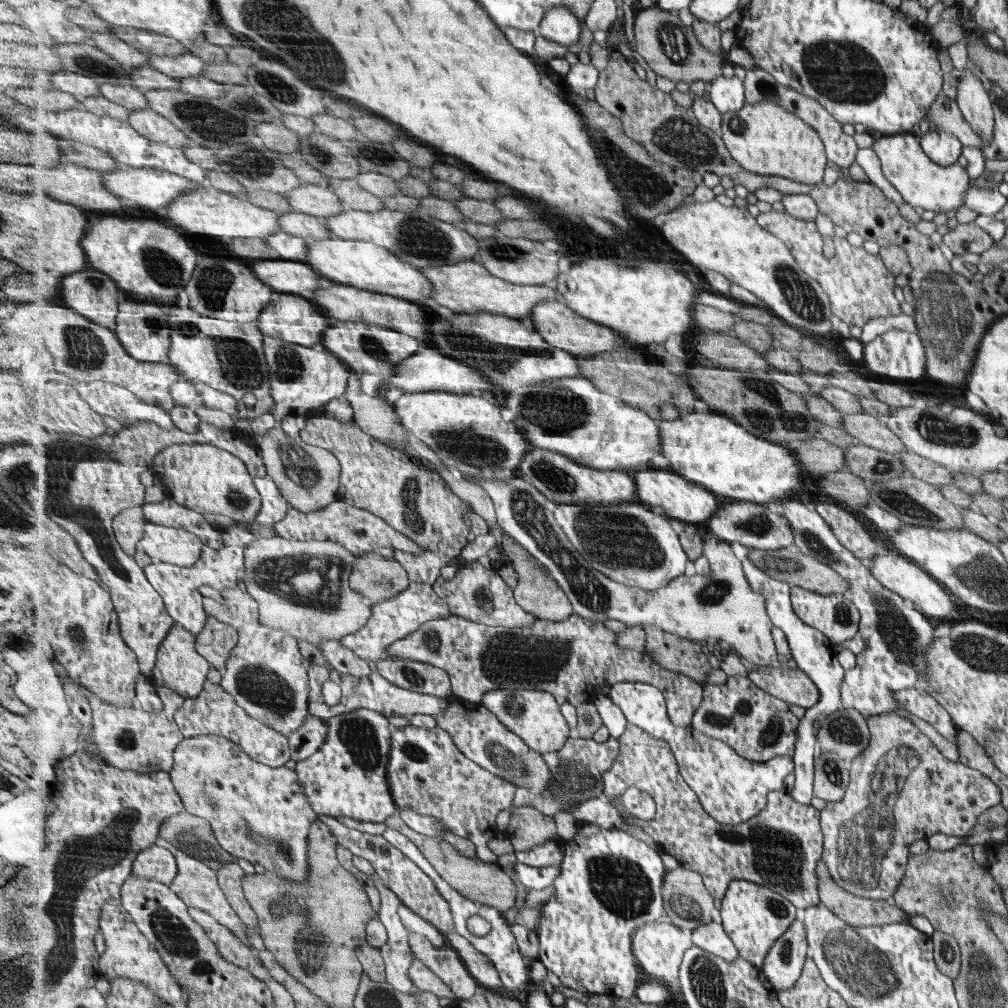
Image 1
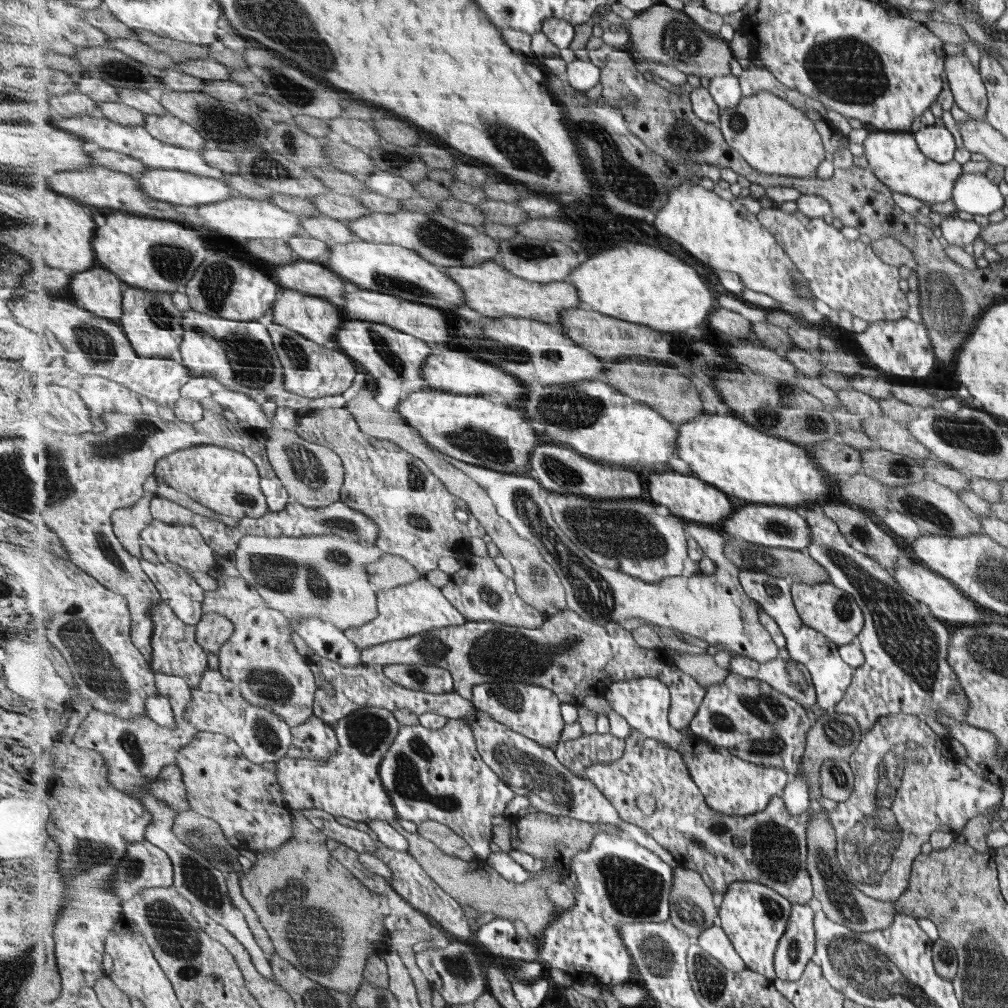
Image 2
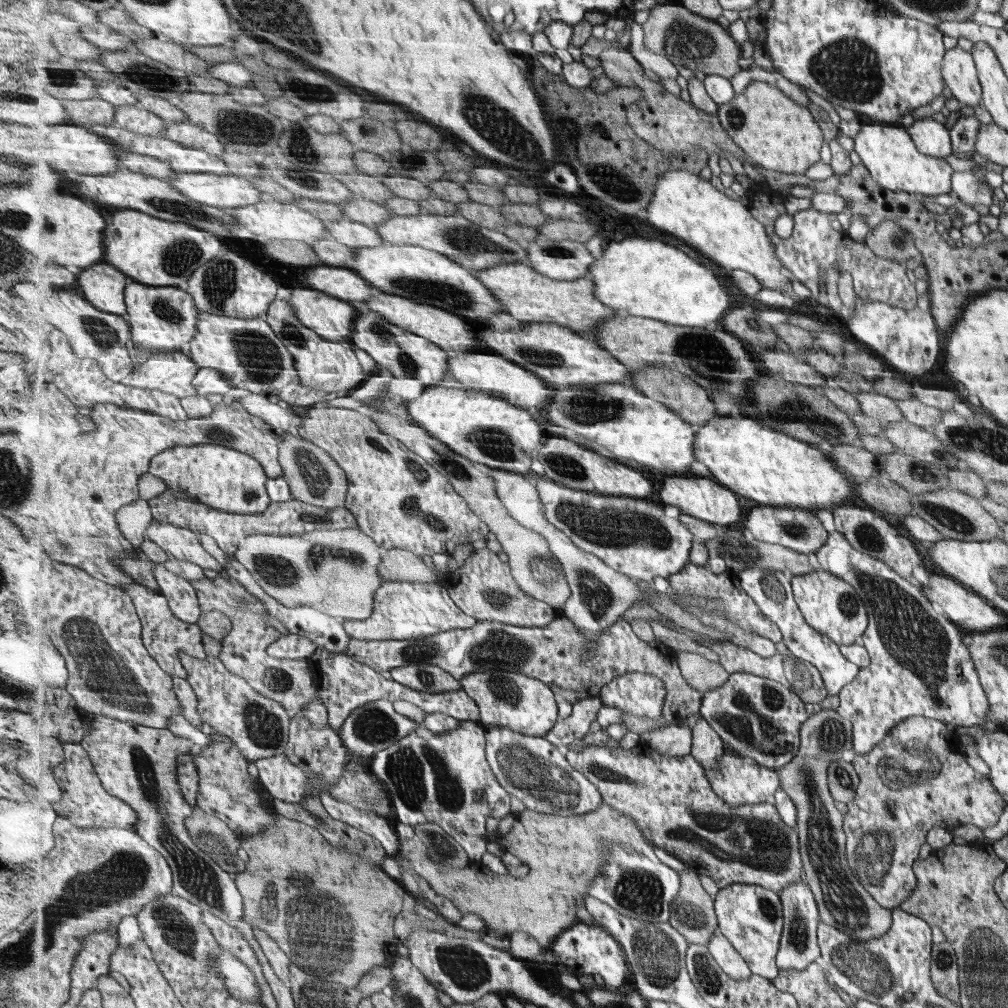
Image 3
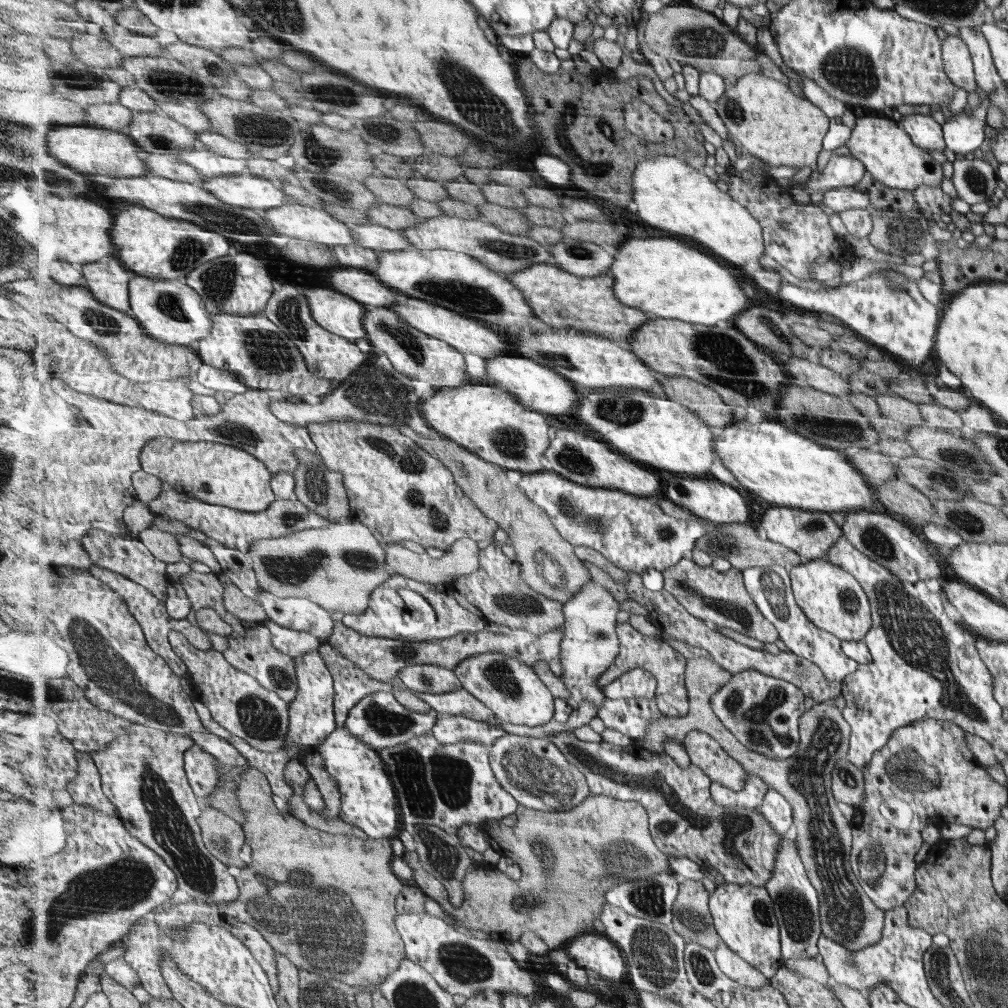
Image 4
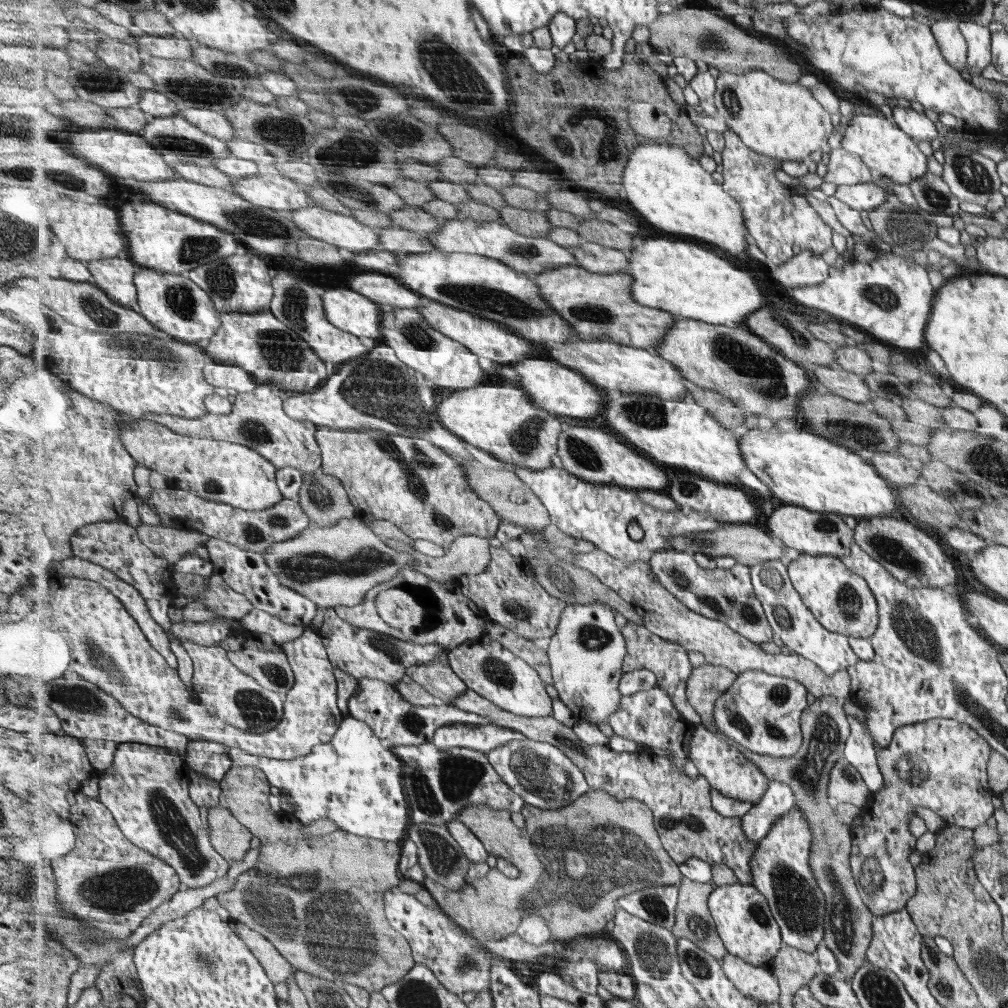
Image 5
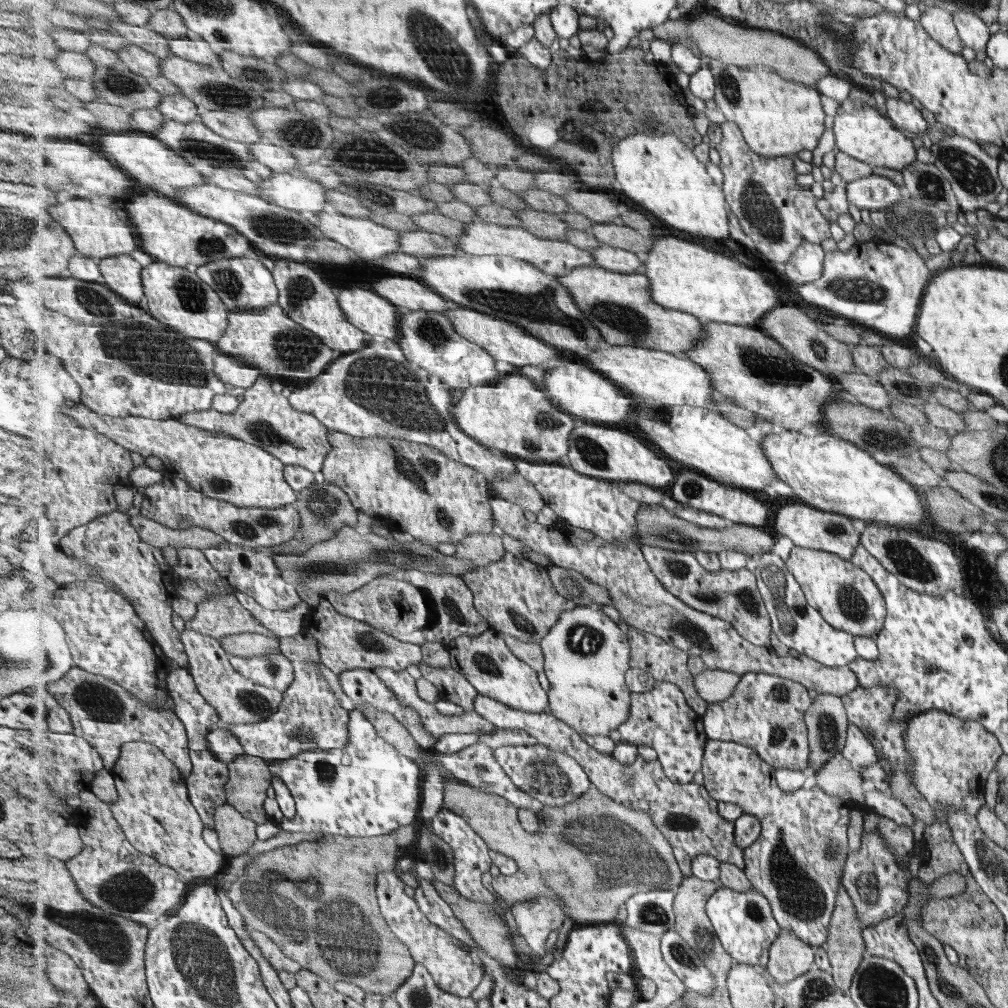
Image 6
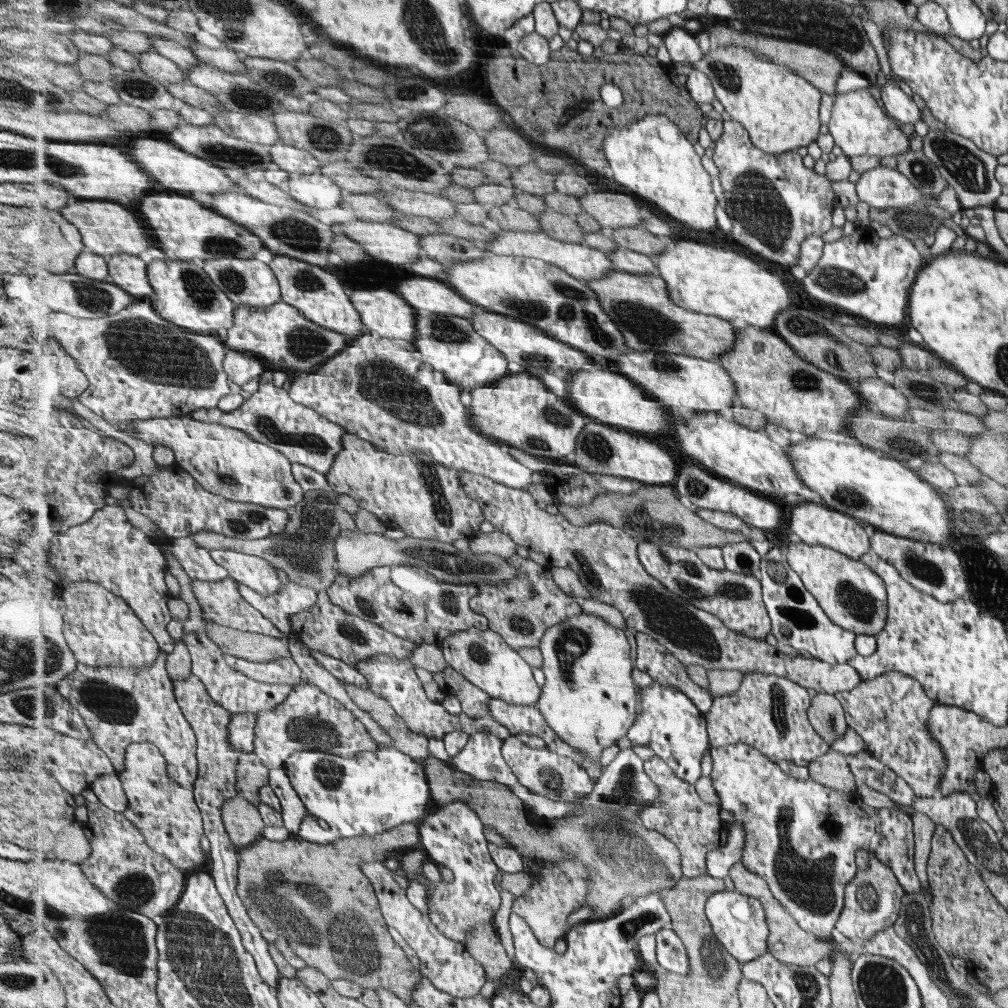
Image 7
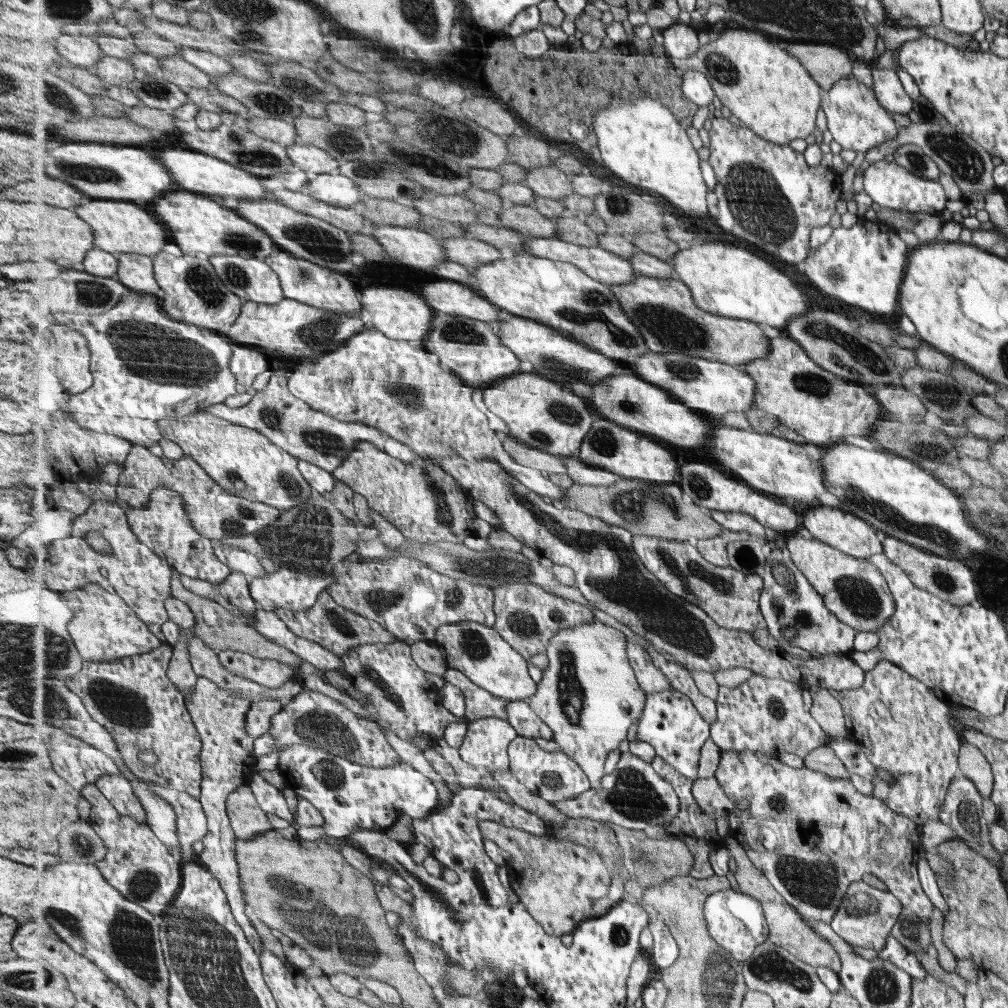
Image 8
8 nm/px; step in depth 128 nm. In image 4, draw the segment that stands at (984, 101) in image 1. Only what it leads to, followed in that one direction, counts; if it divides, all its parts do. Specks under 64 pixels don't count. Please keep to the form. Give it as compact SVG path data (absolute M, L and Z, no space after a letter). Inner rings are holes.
M957 36L943 38L943 66L950 81L967 93L977 91L972 60L966 45Z

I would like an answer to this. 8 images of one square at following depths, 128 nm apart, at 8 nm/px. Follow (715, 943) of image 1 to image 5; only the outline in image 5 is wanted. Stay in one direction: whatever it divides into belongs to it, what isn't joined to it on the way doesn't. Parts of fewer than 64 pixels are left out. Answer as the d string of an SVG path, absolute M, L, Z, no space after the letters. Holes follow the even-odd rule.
M730 953L723 958L722 968L743 994L755 998L763 1005L778 1002L781 988L773 971L748 964Z

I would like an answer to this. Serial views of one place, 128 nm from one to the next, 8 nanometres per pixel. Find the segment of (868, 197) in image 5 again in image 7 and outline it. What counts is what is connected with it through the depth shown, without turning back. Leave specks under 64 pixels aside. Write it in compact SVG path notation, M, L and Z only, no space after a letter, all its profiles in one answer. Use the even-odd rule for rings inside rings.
M881 165L861 174L855 188L859 200L877 209L909 207L919 202L937 206L937 198L917 190L901 171Z

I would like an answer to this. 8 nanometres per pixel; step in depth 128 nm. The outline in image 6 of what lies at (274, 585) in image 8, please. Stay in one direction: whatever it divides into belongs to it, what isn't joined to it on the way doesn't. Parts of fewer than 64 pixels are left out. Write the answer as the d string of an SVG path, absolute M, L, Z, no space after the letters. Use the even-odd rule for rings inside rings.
M234 588L235 596L248 608L270 631L280 638L291 637L302 632L306 615L311 611L310 604L302 602L289 610L271 610L258 604L257 599Z

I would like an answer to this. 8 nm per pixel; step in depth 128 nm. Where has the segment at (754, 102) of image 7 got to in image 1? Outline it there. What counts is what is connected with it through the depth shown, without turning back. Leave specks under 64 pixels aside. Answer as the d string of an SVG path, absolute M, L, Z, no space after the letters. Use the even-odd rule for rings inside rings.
M747 103L738 112L723 113L721 135L732 157L752 173L795 179L805 184L824 180L829 158L818 130L779 104Z

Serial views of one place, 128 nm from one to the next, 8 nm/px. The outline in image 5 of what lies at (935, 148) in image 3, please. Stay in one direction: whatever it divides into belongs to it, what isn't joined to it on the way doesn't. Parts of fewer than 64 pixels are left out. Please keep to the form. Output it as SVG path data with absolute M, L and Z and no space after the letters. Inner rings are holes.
M895 106L892 108L893 122L905 134L910 134L915 142L930 142L930 139L938 136L935 131L935 125L928 120L924 114L917 114L911 108L900 108Z

